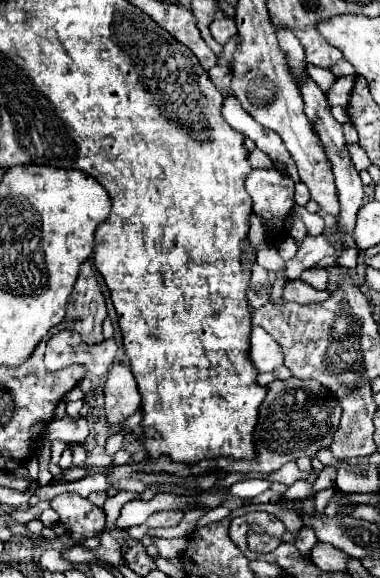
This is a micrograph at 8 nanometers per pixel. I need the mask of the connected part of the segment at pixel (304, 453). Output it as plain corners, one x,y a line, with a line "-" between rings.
294,377
286,381
276,379
266,389
268,395
260,403
258,423
254,429
256,457
244,463
244,467
250,465
248,471
278,471
288,461
296,461
300,457
312,459
320,449
330,447
342,417
342,409
336,405
332,391
316,381
300,381

